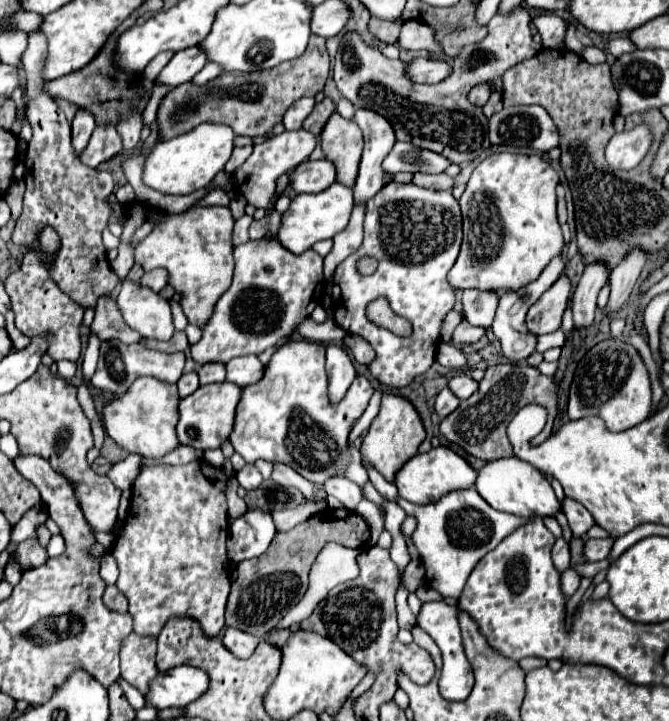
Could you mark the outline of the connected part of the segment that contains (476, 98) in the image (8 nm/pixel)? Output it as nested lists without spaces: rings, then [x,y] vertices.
[[[480,83],[480,85],[476,85],[476,87],[470,91],[468,99],[470,99],[470,103],[472,103],[472,105],[482,107],[482,105],[488,101],[490,93],[492,93],[492,87],[490,87],[488,83]]]

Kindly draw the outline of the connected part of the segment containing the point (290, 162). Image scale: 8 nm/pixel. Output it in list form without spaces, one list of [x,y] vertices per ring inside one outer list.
[[[304,129],[300,131],[284,131],[282,135],[276,135],[268,141],[264,141],[264,145],[254,147],[254,153],[246,159],[246,163],[234,173],[234,187],[246,195],[248,203],[252,203],[254,207],[262,207],[266,209],[272,195],[276,193],[276,179],[282,173],[292,171],[294,167],[298,167],[302,161],[306,161],[310,157],[310,153],[316,147],[316,137]]]

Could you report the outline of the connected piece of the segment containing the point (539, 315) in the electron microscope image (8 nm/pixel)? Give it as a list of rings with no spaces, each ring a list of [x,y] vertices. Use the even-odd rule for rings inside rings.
[[[562,275],[528,311],[528,329],[534,335],[546,335],[560,329],[562,313],[570,297],[570,279]]]

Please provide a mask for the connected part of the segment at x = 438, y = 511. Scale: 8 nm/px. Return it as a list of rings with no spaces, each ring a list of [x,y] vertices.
[[[472,487],[450,491],[448,495],[442,495],[438,501],[428,505],[416,505],[404,499],[398,499],[398,505],[406,511],[406,515],[416,517],[418,527],[412,535],[412,541],[426,569],[426,583],[444,597],[458,597],[476,563],[498,543],[502,543],[508,533],[534,519],[534,515],[518,517],[492,509]]]

